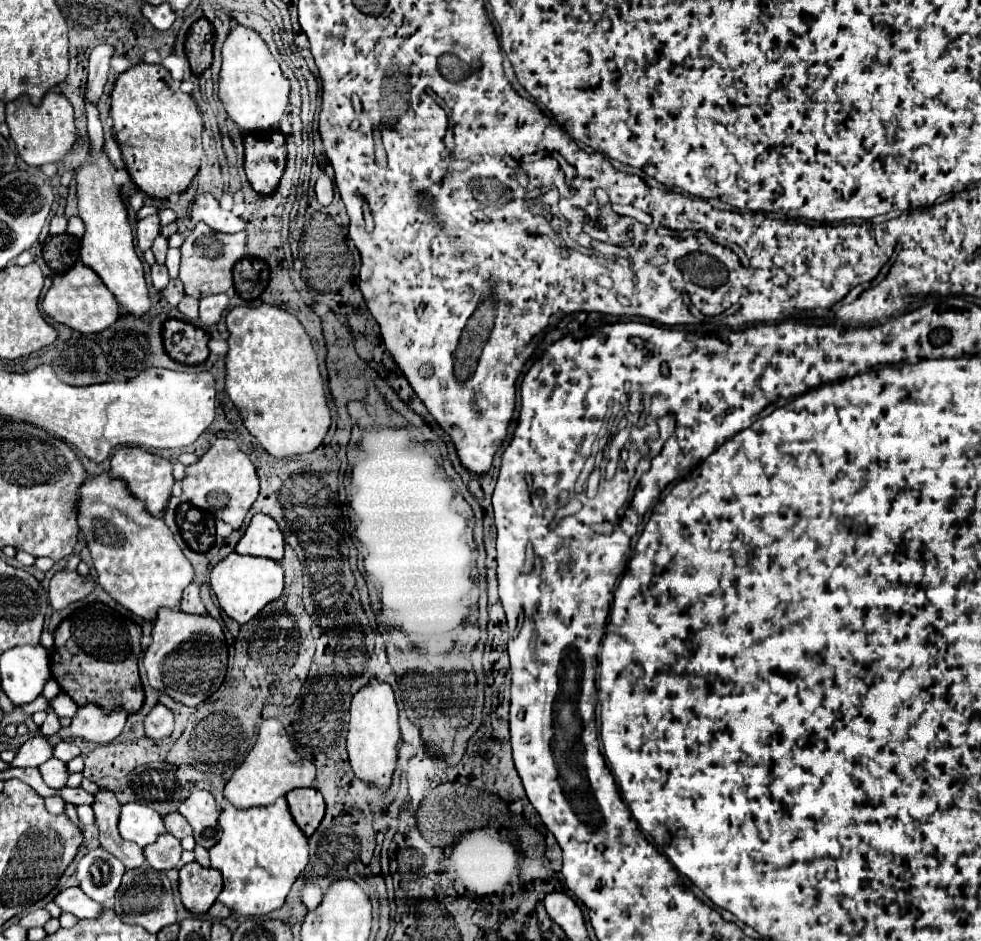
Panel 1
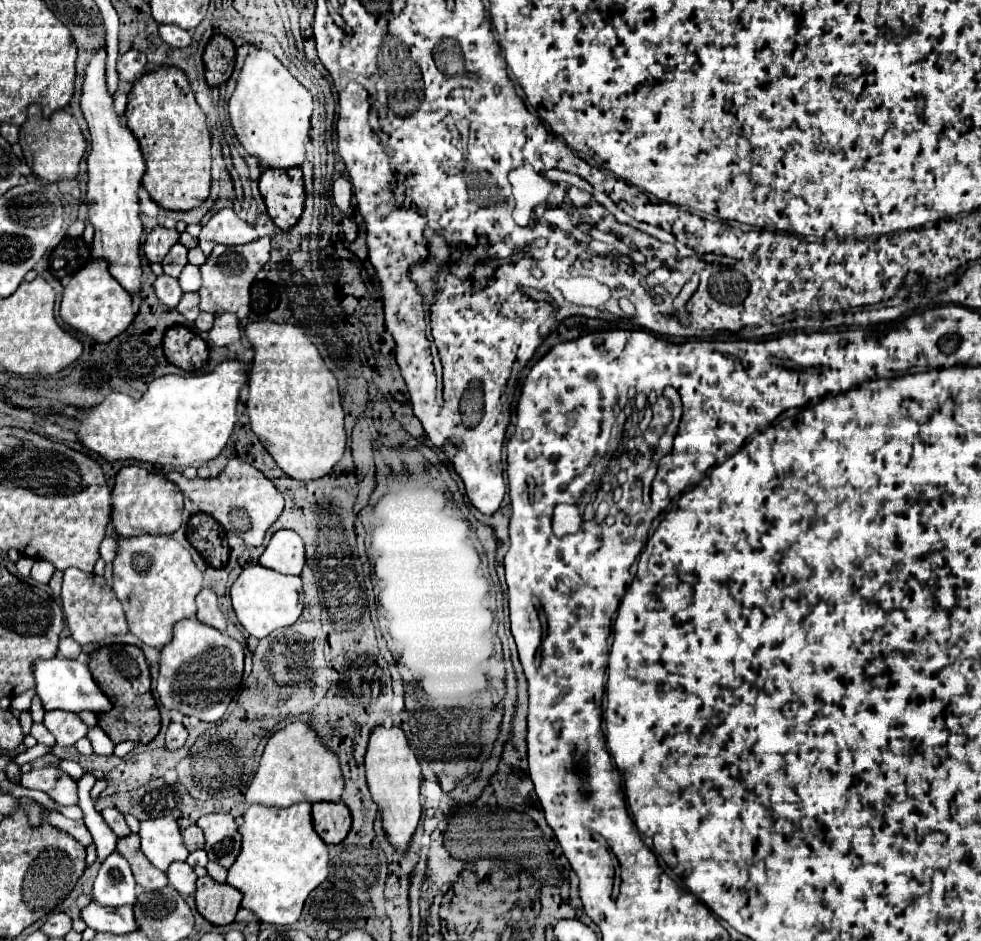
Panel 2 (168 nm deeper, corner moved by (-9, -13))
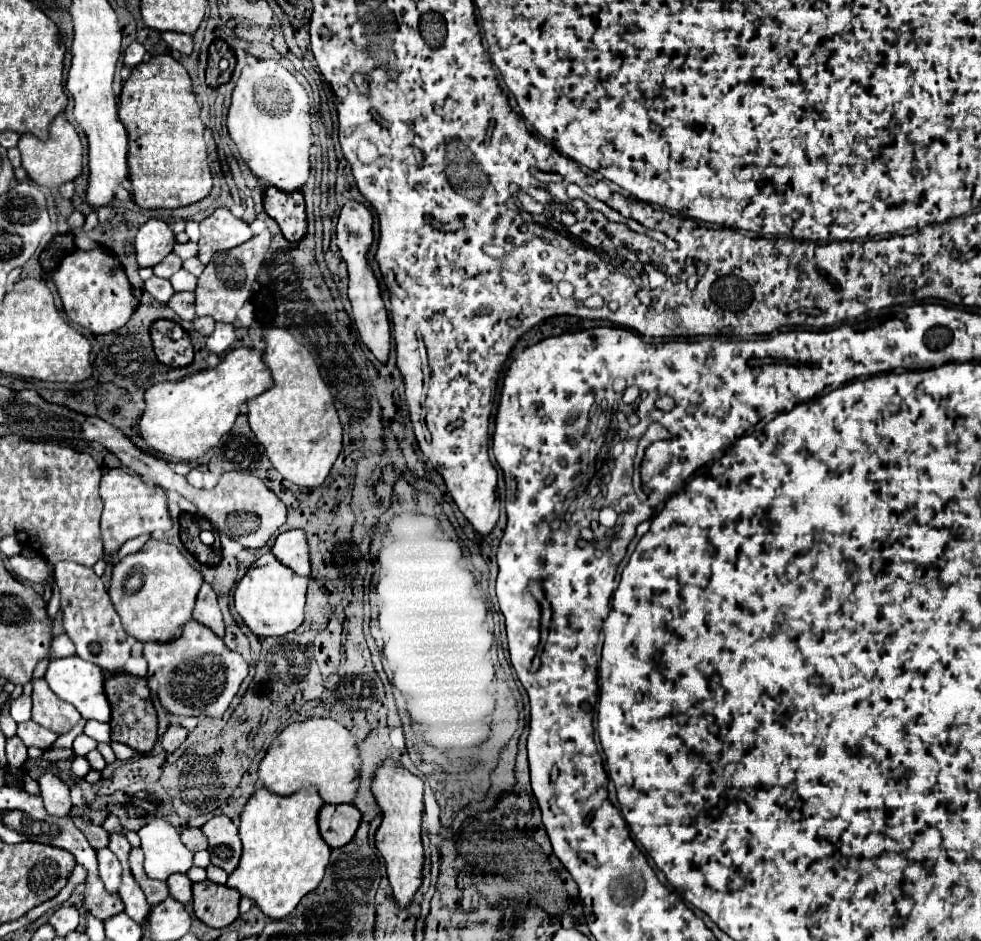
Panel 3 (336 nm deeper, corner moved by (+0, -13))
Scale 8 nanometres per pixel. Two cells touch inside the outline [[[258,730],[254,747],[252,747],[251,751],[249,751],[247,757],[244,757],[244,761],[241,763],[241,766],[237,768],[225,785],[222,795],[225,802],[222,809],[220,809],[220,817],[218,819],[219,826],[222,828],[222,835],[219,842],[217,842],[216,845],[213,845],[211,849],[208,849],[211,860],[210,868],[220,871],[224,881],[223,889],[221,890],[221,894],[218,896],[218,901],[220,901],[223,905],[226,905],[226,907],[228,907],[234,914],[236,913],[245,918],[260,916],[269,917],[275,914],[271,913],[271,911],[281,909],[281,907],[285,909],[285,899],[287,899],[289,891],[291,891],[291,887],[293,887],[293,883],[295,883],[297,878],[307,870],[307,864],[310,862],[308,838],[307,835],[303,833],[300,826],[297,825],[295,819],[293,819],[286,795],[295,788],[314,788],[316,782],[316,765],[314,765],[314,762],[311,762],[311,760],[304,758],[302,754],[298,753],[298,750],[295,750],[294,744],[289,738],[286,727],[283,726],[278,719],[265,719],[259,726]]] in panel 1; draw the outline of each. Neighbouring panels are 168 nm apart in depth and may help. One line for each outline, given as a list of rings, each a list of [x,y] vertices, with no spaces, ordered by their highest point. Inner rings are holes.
[[[270,718],[265,719],[258,730],[254,747],[225,785],[224,800],[238,808],[265,806],[295,788],[314,788],[316,765],[295,750],[286,727],[278,719]]]
[[[286,796],[279,797],[277,801],[265,806],[255,806],[238,808],[231,803],[224,802],[220,809],[218,819],[219,826],[222,828],[222,835],[219,842],[208,849],[210,855],[210,868],[220,871],[224,885],[218,901],[226,905],[234,914],[245,918],[266,916],[275,913],[275,909],[285,909],[285,899],[297,881],[307,869],[310,862],[310,848],[307,835],[295,819],[293,819]]]

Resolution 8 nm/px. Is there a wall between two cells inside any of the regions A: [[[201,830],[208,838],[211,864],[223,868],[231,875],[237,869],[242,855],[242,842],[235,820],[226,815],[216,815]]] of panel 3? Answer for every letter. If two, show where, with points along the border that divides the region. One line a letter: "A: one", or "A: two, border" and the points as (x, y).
A: one

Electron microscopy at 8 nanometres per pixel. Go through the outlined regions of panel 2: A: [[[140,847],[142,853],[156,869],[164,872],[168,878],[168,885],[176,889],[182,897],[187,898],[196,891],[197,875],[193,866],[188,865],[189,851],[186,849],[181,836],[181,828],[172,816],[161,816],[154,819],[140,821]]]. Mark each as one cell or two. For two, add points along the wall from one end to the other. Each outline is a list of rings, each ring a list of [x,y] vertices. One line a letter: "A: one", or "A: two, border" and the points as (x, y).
A: two, border (186, 861), (174, 860), (168, 866), (166, 872)

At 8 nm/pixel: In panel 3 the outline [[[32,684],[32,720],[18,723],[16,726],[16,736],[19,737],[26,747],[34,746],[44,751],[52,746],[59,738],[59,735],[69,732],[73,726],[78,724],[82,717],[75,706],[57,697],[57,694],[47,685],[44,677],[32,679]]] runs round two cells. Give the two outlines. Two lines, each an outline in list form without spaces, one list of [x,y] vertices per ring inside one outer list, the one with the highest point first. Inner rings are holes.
[[[44,677],[32,679],[32,719],[58,735],[69,732],[82,719],[75,706],[57,697]]]
[[[33,719],[18,723],[16,728],[16,736],[23,742],[23,745],[26,747],[34,746],[43,751],[49,749],[59,738],[59,735],[53,730],[40,726]]]

